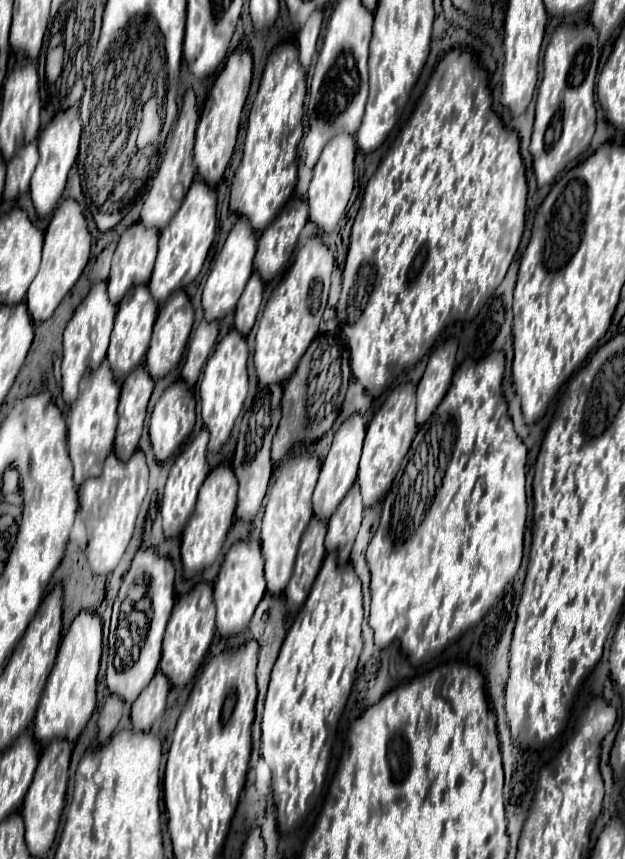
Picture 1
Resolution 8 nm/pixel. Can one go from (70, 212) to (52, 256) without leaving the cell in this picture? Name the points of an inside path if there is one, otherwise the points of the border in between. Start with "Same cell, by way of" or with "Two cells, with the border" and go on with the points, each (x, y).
Same cell, by way of (72, 229), (52, 255)

